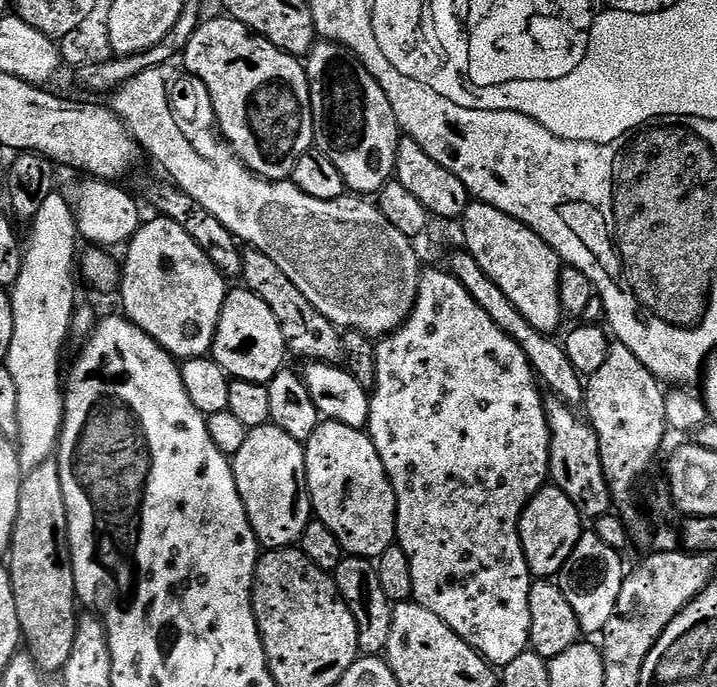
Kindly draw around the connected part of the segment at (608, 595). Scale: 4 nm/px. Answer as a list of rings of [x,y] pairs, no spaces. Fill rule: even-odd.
[[[588,530],[581,535],[574,546],[570,558],[560,567],[558,583],[562,594],[566,594],[566,602],[574,610],[578,618],[581,633],[603,633],[606,622],[610,622],[610,614],[614,614],[614,606],[618,602],[618,594],[622,594],[622,586],[626,575],[626,567],[620,561],[621,553],[599,540],[595,531]]]

